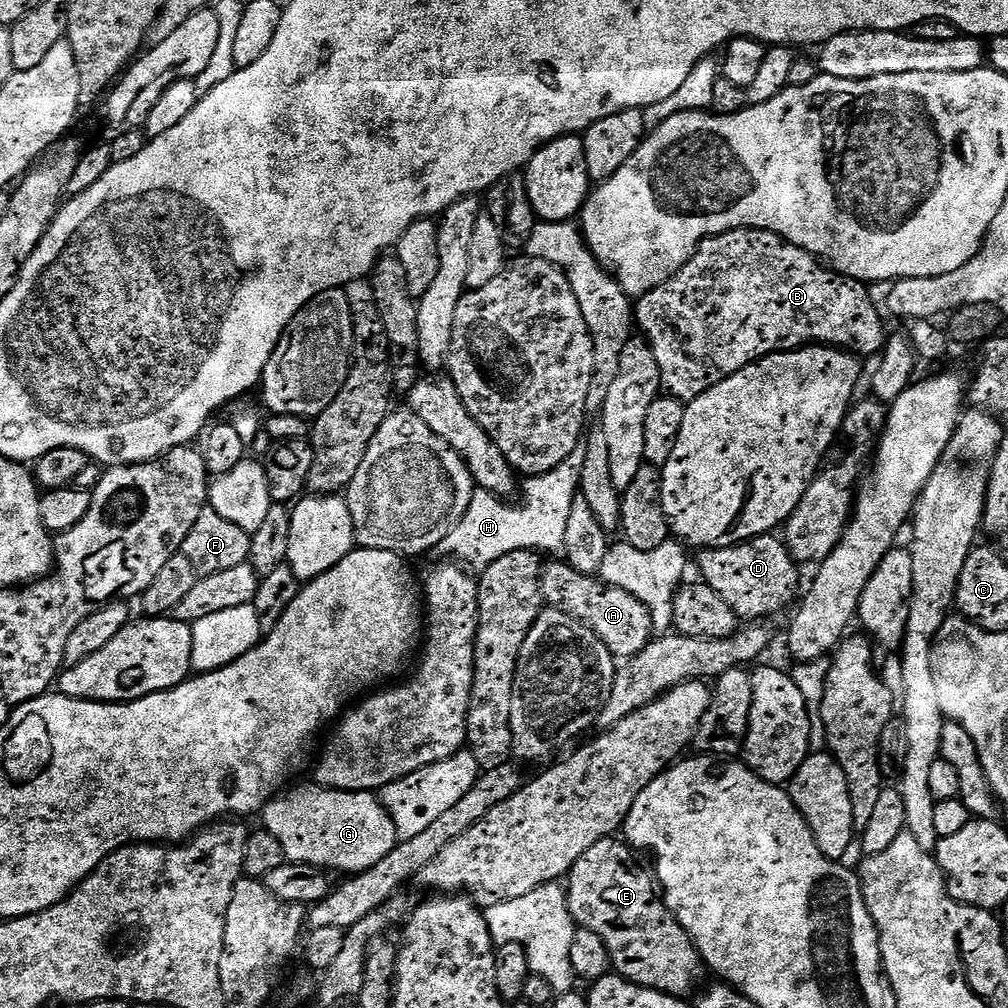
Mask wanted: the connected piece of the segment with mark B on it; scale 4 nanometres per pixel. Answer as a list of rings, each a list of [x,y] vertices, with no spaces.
[[[735,228],[729,232],[724,232],[720,236],[710,236],[704,240],[696,251],[688,257],[688,261],[680,267],[666,282],[662,282],[654,290],[650,290],[646,295],[639,297],[634,304],[634,320],[644,333],[643,339],[651,348],[660,371],[660,387],[672,399],[687,402],[698,398],[706,390],[718,386],[726,378],[730,378],[738,370],[742,370],[747,364],[753,364],[755,360],[760,360],[764,356],[770,356],[773,352],[795,352],[796,349],[805,346],[835,346],[841,350],[847,350],[853,354],[860,352],[872,352],[876,354],[881,351],[882,343],[886,338],[886,331],[880,325],[880,312],[876,309],[876,304],[872,301],[872,296],[867,292],[865,285],[859,280],[852,280],[840,272],[833,272],[831,268],[825,266],[816,257],[801,248],[795,248],[788,241],[773,232],[767,232],[761,228]]]

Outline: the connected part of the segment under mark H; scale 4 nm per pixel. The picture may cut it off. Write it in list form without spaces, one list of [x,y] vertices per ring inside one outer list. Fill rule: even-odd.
[[[573,454],[569,460],[562,462],[554,470],[539,476],[539,483],[544,484],[544,488],[526,489],[524,501],[513,508],[508,505],[511,503],[505,502],[501,497],[477,490],[462,519],[441,542],[439,555],[444,555],[444,558],[455,558],[465,565],[487,566],[511,552],[545,554],[544,552],[552,552],[555,548],[556,551],[563,549],[566,518],[570,518],[572,504],[578,499],[580,469],[584,459],[583,455]]]

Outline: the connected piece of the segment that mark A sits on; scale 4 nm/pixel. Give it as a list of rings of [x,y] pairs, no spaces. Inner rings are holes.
[[[566,562],[561,568],[541,573],[540,595],[549,607],[587,626],[617,659],[627,660],[640,653],[653,637],[652,615],[645,604],[622,589],[582,575]]]

